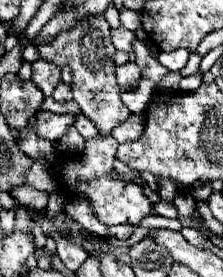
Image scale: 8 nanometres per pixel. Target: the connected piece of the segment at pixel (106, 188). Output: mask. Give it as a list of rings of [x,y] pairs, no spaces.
[[[94,136],[90,140],[86,140],[86,150],[82,152],[82,156],[78,156],[78,170],[64,170],[64,180],[66,182],[78,182],[74,194],[86,194],[98,220],[106,226],[112,224],[132,224],[136,226],[142,218],[146,218],[154,204],[150,202],[150,198],[144,194],[142,186],[138,184],[130,184],[130,182],[120,182],[120,180],[112,180],[108,174],[114,170],[114,160],[116,160],[116,148],[118,142],[112,136]]]

